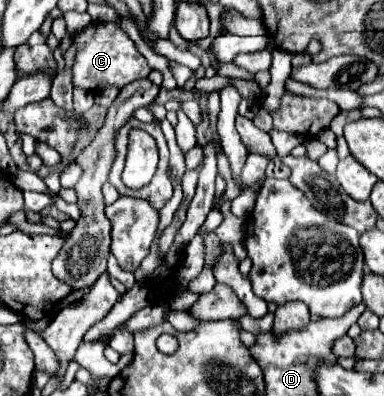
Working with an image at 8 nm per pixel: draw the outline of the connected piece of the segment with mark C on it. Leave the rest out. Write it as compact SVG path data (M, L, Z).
M91 23L83 31L75 33L73 45L77 47L75 55L75 65L73 65L73 83L79 89L85 91L95 91L95 89L105 89L105 87L125 87L131 81L145 79L151 73L151 67L147 59L135 49L135 43L129 39L125 31L117 23Z

